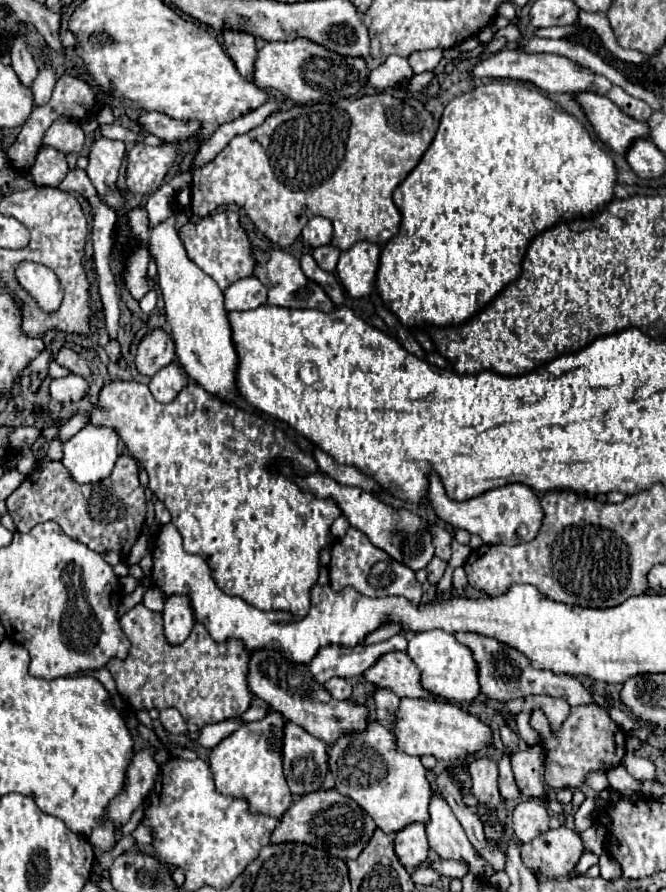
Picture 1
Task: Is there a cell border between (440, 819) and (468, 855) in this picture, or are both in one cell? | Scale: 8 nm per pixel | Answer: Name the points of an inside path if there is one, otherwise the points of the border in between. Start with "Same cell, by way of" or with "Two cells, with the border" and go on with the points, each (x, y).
Same cell, by way of (465, 846)

